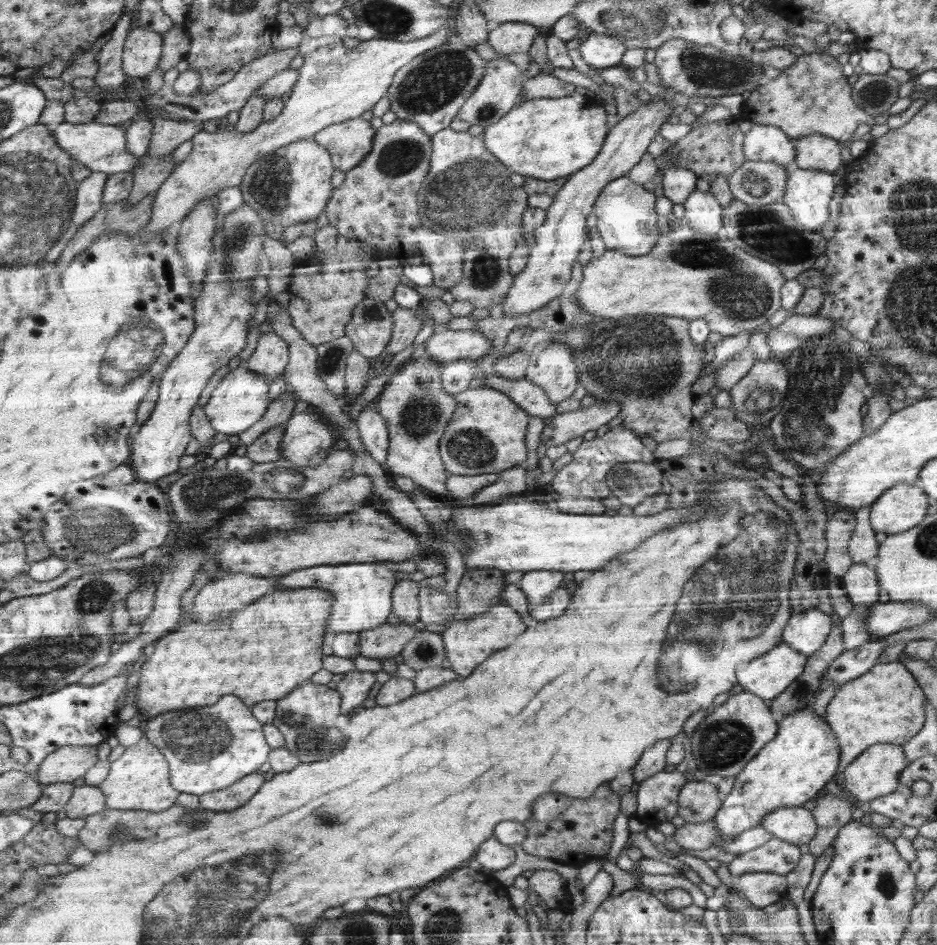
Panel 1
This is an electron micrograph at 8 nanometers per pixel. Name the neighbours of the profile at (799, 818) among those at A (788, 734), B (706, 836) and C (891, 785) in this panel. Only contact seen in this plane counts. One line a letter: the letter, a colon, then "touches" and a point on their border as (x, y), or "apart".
A: touches (774, 810)
B: apart
C: apart

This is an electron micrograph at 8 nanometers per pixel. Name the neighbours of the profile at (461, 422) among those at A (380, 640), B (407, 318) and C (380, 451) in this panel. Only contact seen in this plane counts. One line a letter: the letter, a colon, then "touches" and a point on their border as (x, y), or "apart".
A: apart
B: apart
C: apart

